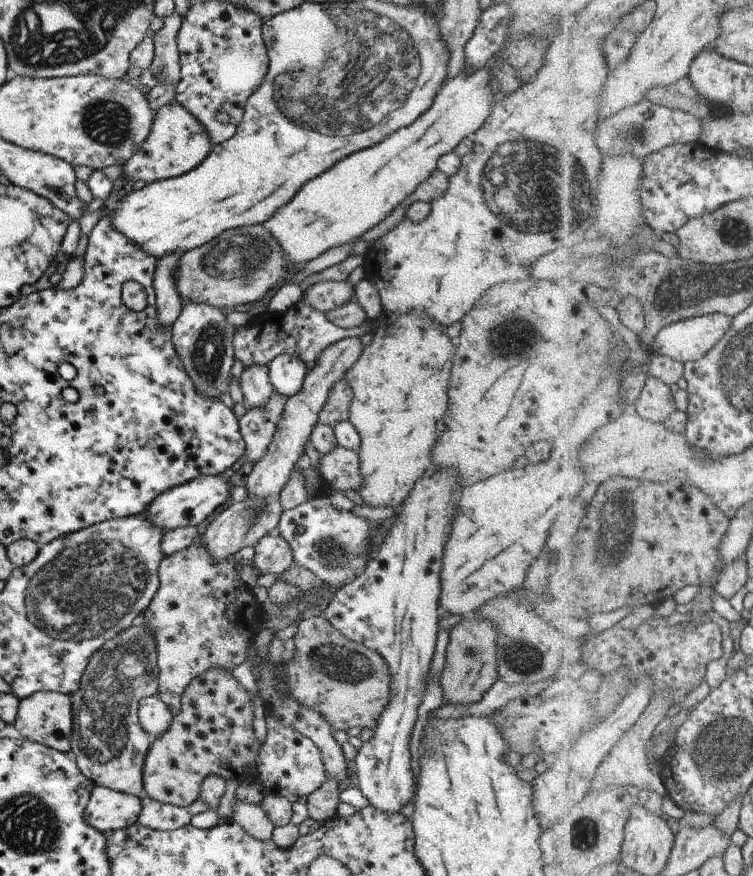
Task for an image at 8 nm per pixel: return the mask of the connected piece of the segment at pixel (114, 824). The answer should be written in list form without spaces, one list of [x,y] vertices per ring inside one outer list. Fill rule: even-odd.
[[[94,786],[83,814],[89,826],[107,834],[133,824],[141,807],[141,799],[138,796]]]

